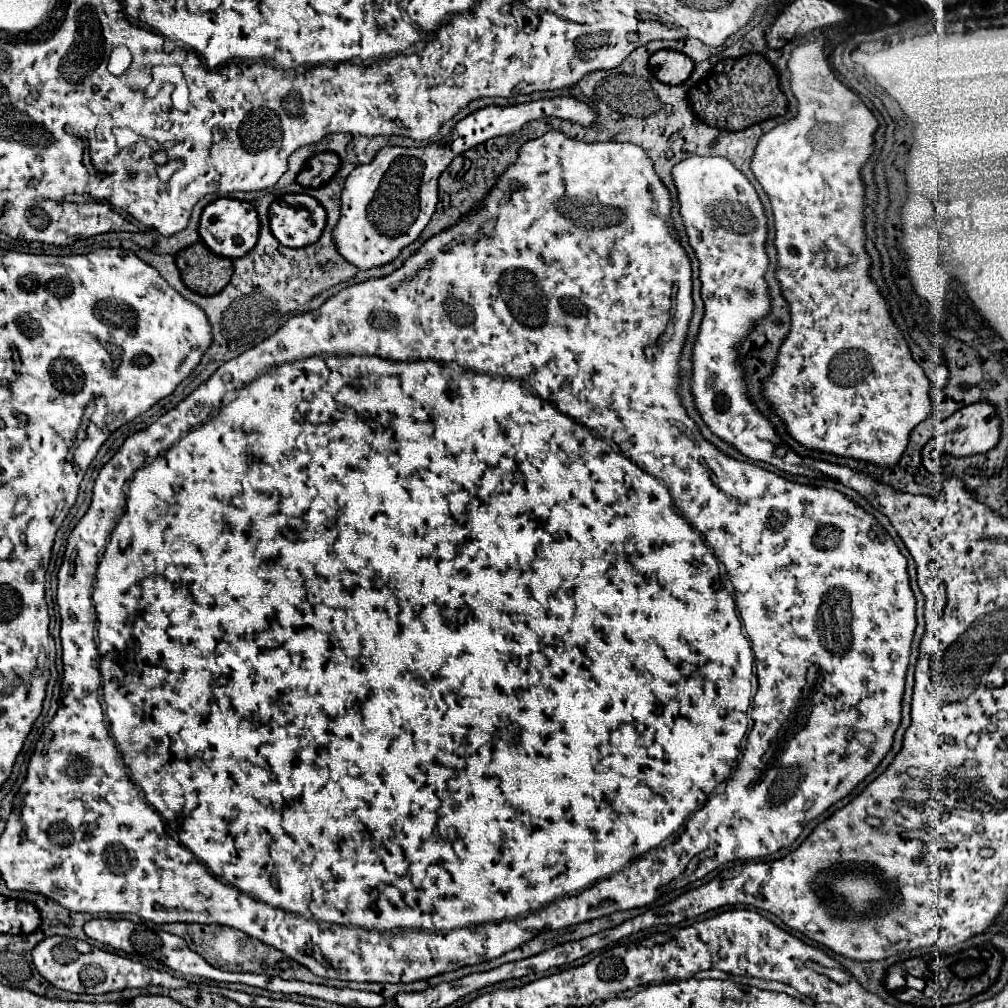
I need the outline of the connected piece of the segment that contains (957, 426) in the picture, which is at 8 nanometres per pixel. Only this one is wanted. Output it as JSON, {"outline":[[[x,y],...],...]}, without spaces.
{"outline":[[[978,401],[958,409],[942,421],[944,451],[956,457],[968,457],[994,449],[1000,441],[1000,419],[992,403]]]}

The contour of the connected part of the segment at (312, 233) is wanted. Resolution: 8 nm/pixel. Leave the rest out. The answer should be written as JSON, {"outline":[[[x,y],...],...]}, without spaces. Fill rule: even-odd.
{"outline":[[[284,195],[270,205],[272,235],[286,247],[306,247],[322,237],[326,227],[324,207],[310,195]],[[294,205],[300,205],[296,211]]]}

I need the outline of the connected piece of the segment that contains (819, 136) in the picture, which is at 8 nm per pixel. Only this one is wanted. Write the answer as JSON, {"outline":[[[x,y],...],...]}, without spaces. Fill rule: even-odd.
{"outline":[[[820,41],[796,47],[788,69],[792,73],[790,87],[800,103],[798,115],[766,133],[758,141],[752,159],[752,171],[772,203],[778,249],[776,279],[782,285],[782,295],[786,295],[792,315],[790,337],[782,343],[778,365],[764,383],[764,395],[784,419],[788,433],[804,447],[890,467],[904,453],[910,431],[928,419],[932,383],[920,363],[914,361],[902,331],[890,315],[888,301],[870,277],[870,255],[864,247],[866,187],[862,183],[862,167],[874,153],[878,121],[864,101],[838,81]],[[830,235],[838,235],[858,255],[854,265],[832,269],[812,257],[812,251],[822,249],[824,239]]]}

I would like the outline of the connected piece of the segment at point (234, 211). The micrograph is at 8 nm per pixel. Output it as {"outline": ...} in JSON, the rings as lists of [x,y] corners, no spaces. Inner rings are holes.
{"outline":[[[216,199],[214,203],[210,203],[200,219],[200,237],[202,241],[208,245],[208,249],[212,249],[212,253],[218,253],[222,257],[242,257],[246,255],[258,241],[258,231],[260,231],[260,221],[258,221],[258,213],[254,209],[252,203],[246,201],[238,201],[238,199]],[[240,237],[242,243],[236,245],[234,239]]]}

